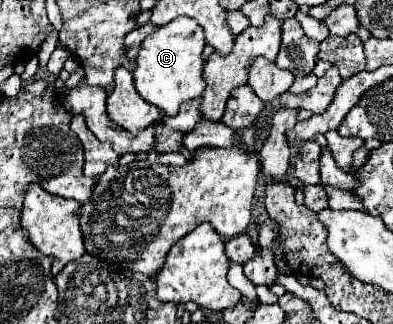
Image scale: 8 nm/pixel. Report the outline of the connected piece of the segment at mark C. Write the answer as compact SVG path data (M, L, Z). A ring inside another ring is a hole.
M176 17L148 35L140 45L134 69L134 83L142 99L156 105L164 115L176 115L182 101L200 97L206 87L202 79L204 45L204 31L190 17Z

